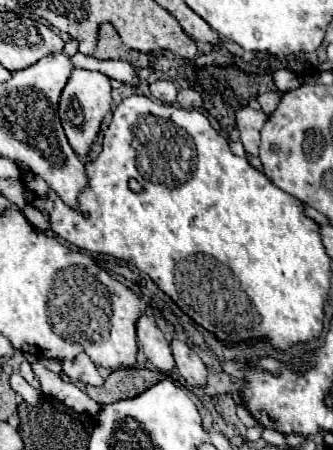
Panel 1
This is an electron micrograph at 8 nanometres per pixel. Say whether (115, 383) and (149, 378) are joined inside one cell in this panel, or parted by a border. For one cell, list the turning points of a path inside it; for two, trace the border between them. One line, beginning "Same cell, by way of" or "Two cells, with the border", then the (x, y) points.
Same cell, by way of (141, 373)

